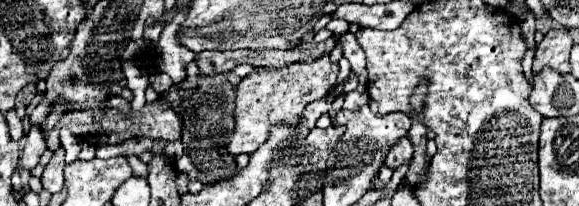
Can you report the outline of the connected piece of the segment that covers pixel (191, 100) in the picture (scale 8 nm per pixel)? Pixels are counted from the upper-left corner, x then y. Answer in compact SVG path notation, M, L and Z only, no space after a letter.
M192 62L188 66L188 78L180 84L182 102L174 108L184 118L182 142L186 144L186 152L176 160L176 168L190 174L190 180L200 180L202 184L218 182L236 174L234 156L226 150L230 132L234 128L234 86L222 78L206 78L198 82L198 68Z

